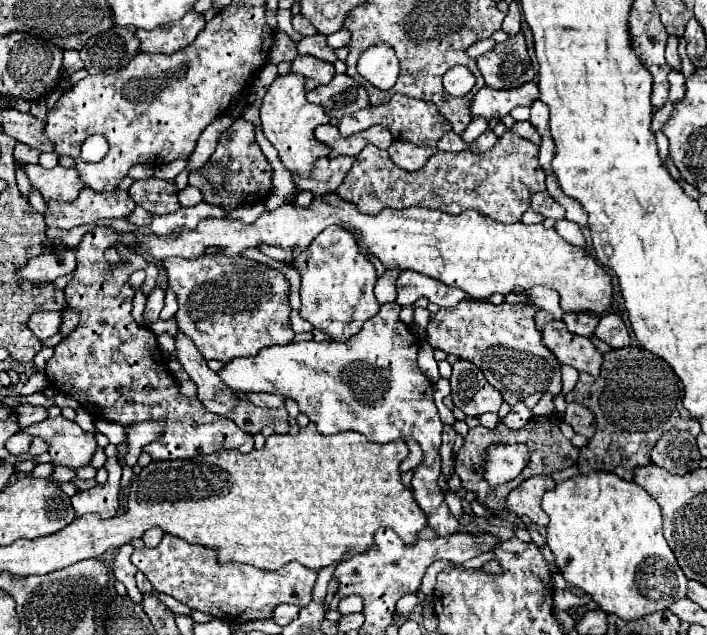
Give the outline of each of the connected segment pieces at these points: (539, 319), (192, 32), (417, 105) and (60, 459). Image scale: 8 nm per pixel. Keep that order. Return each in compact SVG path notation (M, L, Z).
M540 311L536 315L536 323L542 331L544 345L558 357L560 363L572 365L574 369L590 373L592 377L596 377L600 373L600 365L602 365L604 357L588 337L572 335L570 331L566 331L564 321L556 321L556 329L546 329L548 313L544 313L544 311Z
M188 11L180 21L156 27L152 31L136 29L136 39L140 39L140 51L144 53L164 53L172 55L178 49L190 45L196 35L204 29L204 17L200 13Z
M394 95L388 103L384 105L378 105L378 107L364 107L352 115L346 115L340 119L340 135L342 137L350 137L354 133L360 133L372 125L384 125L386 129L390 129L390 133L400 141L408 141L408 143L414 143L414 145L430 145L430 147L436 147L436 143L440 141L440 137L444 135L444 131L448 133L452 127L444 125L444 117L440 115L438 107L434 103L428 103L428 101L422 101L422 99L412 99L408 95Z
M62 415L56 419L44 419L36 425L24 429L28 435L38 435L50 443L50 455L54 457L54 465L64 467L84 467L96 453L96 437L78 427L78 423L64 419Z

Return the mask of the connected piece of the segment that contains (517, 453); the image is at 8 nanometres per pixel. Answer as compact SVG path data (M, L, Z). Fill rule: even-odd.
M494 445L486 449L484 475L492 485L502 485L516 479L528 465L528 449L522 445Z

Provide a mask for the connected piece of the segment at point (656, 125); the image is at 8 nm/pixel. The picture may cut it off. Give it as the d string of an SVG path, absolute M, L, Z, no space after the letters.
M668 101L668 103L664 103L664 107L662 107L660 111L656 111L656 113L652 115L652 131L654 131L654 133L658 133L658 131L664 127L664 123L668 121L672 109L674 109L674 103Z

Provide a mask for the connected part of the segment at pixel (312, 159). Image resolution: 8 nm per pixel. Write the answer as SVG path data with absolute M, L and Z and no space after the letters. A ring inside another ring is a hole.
M288 73L284 77L276 77L276 81L270 85L268 93L262 99L260 107L260 119L262 119L262 131L264 137L276 147L284 167L288 171L298 171L302 175L308 175L320 157L330 155L330 147L314 139L314 129L320 123L328 123L328 115L320 105L312 105L306 101L306 89L304 79L296 73Z

